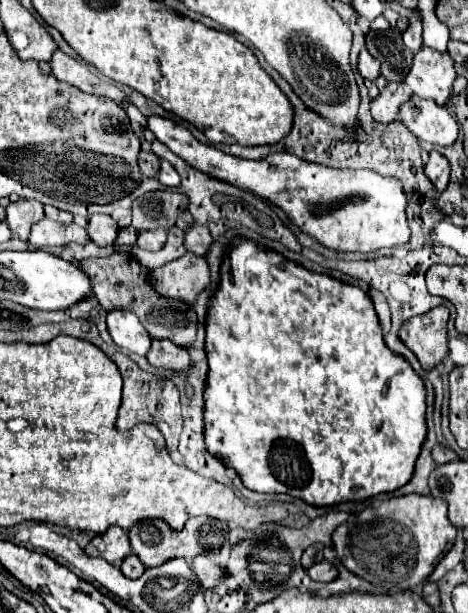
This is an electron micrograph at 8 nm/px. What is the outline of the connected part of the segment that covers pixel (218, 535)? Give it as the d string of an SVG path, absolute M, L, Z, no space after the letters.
M192 517L186 521L182 531L174 531L166 521L162 519L144 519L138 521L130 531L130 543L132 543L132 551L140 557L140 561L146 567L156 567L158 563L164 563L166 559L174 559L174 557L186 557L192 559L204 551L212 551L212 549L220 549L228 537L228 525L224 521L212 519L212 517Z

